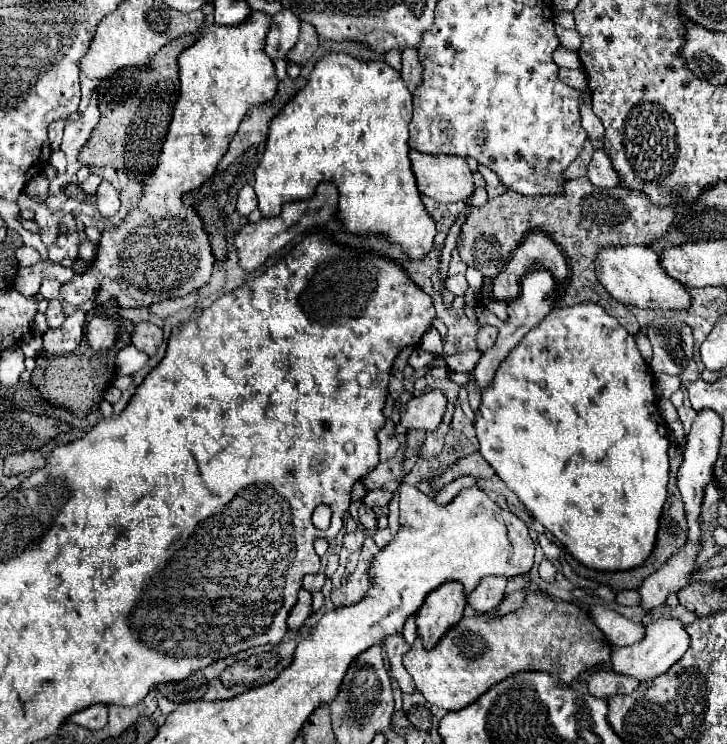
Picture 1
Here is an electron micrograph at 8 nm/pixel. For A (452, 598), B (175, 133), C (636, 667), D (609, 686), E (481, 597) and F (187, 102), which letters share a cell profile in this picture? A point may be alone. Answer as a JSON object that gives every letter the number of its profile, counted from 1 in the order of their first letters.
{"A":1,"B":2,"C":3,"D":4,"E":5,"F":2}

